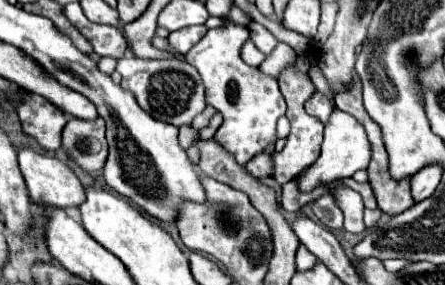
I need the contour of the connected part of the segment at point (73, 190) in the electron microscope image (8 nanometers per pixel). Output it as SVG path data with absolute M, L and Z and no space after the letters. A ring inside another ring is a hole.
M26 147L18 153L18 163L20 163L20 171L24 175L24 181L28 185L30 197L38 207L66 209L66 207L78 207L80 203L84 203L84 187L78 181L78 177L70 171L68 165L60 163L54 157L34 153L32 149L26 149Z

